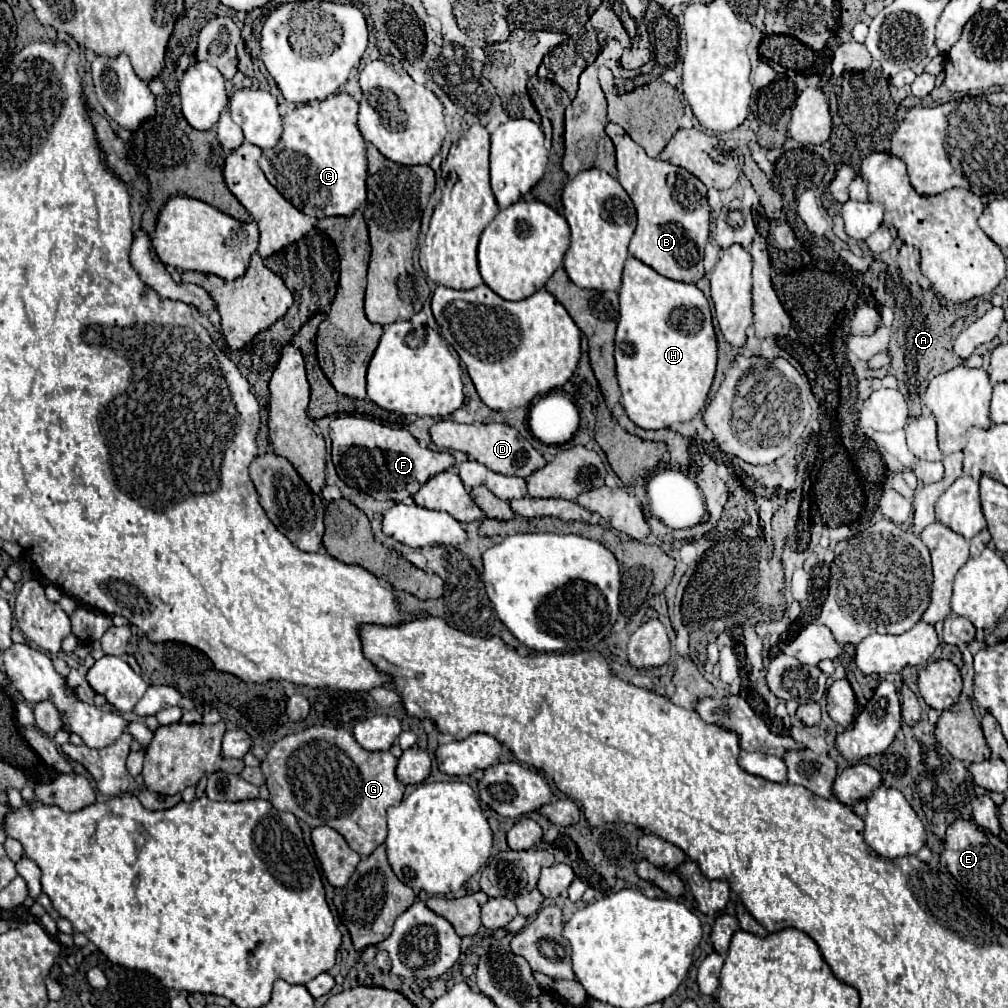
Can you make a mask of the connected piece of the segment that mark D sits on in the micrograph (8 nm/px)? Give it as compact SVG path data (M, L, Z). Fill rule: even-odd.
M440 420L430 428L430 436L432 436L432 442L440 450L466 452L468 456L472 456L480 464L488 466L490 470L494 470L498 474L506 474L506 476L526 478L532 472L544 468L544 464L546 464L544 456L540 452L536 452L534 446L518 434L518 430L514 430L506 424L496 424L496 422L492 422L492 424L460 424L454 420Z

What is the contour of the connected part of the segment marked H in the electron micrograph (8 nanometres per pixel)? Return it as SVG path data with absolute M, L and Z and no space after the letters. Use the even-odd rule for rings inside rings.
M628 256L619 294L619 320L615 335L615 366L621 390L620 403L630 420L646 430L668 428L674 422L692 420L706 404L716 372L716 334L710 304L694 284L660 276L634 256Z

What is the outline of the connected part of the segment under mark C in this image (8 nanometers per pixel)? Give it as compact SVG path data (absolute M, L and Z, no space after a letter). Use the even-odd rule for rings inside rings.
M332 94L322 102L302 104L284 114L284 134L274 148L262 150L262 158L258 160L264 170L268 182L298 210L314 218L326 216L352 216L366 202L366 142L356 124L358 102L346 94Z

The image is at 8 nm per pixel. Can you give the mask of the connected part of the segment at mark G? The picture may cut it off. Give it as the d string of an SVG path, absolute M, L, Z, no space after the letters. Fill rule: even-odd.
M312 726L278 740L268 750L268 756L260 768L270 790L270 802L278 810L288 810L310 826L326 824L334 828L358 854L368 856L386 840L386 810L390 806L398 806L404 796L404 784L396 778L396 764L398 760L390 752L364 750L344 728Z

